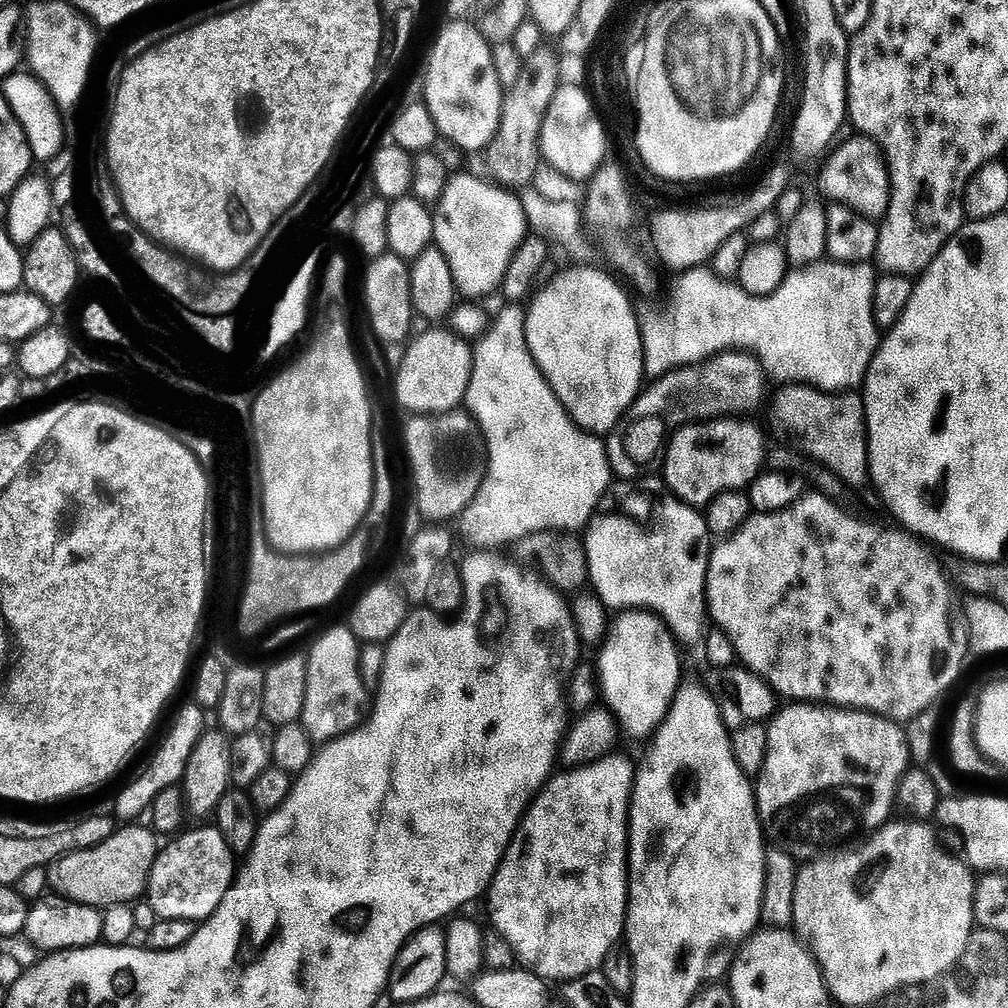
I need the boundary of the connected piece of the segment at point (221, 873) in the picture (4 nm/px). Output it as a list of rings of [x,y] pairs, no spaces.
[[[216,826],[186,832],[177,835],[173,844],[165,848],[163,845],[157,851],[146,889],[147,907],[158,914],[161,920],[203,922],[214,915],[232,888],[238,871],[238,860],[229,839]]]

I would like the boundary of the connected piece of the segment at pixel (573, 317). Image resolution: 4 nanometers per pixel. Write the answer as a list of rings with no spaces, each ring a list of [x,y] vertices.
[[[572,266],[569,272],[556,276],[540,293],[535,293],[536,301],[527,305],[528,321],[526,338],[528,349],[538,362],[548,385],[567,410],[568,417],[585,432],[601,438],[615,433],[623,416],[629,415],[636,403],[642,383],[646,380],[644,372],[644,340],[636,312],[628,301],[628,296],[596,266]]]

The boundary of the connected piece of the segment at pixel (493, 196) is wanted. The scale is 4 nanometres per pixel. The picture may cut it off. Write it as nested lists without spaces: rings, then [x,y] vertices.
[[[453,175],[434,212],[434,244],[442,250],[442,254],[446,254],[457,289],[461,293],[477,292],[480,296],[494,291],[495,288],[497,291],[501,287],[508,263],[512,261],[516,247],[524,241],[526,235],[524,208],[520,205],[519,198],[516,197],[519,195],[485,180],[479,180],[476,176]]]

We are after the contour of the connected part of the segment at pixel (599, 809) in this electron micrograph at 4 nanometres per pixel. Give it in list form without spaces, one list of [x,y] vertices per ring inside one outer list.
[[[609,754],[604,759],[587,764],[584,768],[573,768],[561,771],[553,775],[548,783],[540,789],[537,797],[532,802],[532,807],[524,814],[520,827],[508,843],[508,849],[504,860],[500,863],[500,869],[496,871],[496,877],[492,879],[492,887],[486,893],[486,900],[492,907],[492,920],[497,932],[514,946],[517,961],[527,971],[533,972],[545,982],[560,980],[567,982],[578,979],[580,976],[591,972],[599,972],[604,967],[604,960],[621,943],[626,932],[628,918],[628,810],[632,803],[632,786],[634,783],[634,764],[617,754]]]

